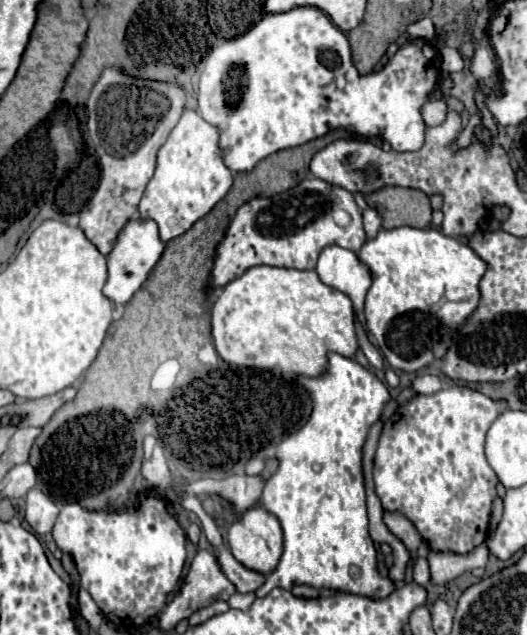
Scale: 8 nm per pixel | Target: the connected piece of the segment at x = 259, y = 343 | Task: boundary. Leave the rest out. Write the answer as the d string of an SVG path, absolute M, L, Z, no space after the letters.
M267 265L251 267L245 275L221 289L217 301L211 307L211 327L219 355L233 367L253 367L269 371L279 369L281 373L319 377L327 371L327 353L339 353L353 359L359 351L351 299L345 293L321 283L315 271L297 271Z

